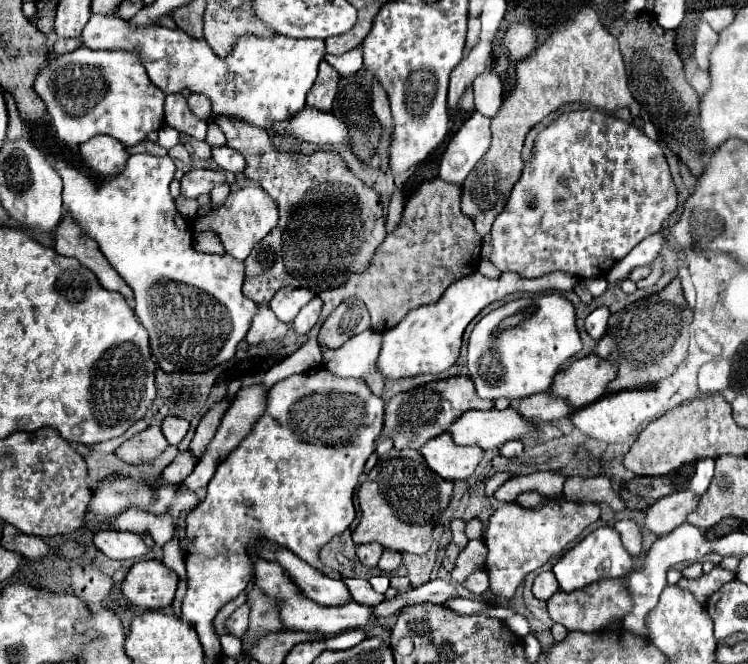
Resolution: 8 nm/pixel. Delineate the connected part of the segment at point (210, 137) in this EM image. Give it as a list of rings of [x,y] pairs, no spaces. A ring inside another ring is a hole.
[[[212,121],[212,123],[208,123],[206,143],[208,143],[208,145],[212,145],[212,147],[222,147],[222,145],[226,145],[226,137],[224,137],[224,133],[220,131],[220,127],[218,127],[214,121]]]

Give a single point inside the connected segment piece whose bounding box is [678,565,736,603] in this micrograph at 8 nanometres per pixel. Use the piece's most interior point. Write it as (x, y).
(703, 587)

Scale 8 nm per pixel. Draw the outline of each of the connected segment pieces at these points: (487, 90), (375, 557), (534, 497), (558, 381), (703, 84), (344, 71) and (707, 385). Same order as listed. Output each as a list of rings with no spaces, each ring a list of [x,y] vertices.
[[[486,71],[474,79],[474,101],[476,111],[484,117],[494,117],[502,105],[504,85],[494,71]]]
[[[364,543],[364,545],[356,547],[356,555],[366,567],[376,567],[382,553],[384,553],[384,547],[378,543]]]
[[[526,491],[526,493],[518,495],[516,503],[522,505],[522,507],[526,507],[526,509],[536,509],[536,507],[540,507],[540,505],[546,503],[546,497],[542,497],[542,495],[536,493],[536,491]]]
[[[588,355],[574,361],[568,369],[558,371],[548,393],[552,397],[566,399],[568,405],[576,411],[598,401],[606,393],[606,387],[614,375],[614,363],[608,363],[596,355]]]
[[[696,71],[692,75],[692,79],[690,79],[690,85],[692,85],[692,89],[698,95],[704,95],[708,91],[708,87],[710,87],[710,75],[708,75],[708,71]]]
[[[362,45],[350,49],[348,53],[344,55],[326,55],[324,57],[326,61],[332,63],[332,67],[340,73],[340,75],[350,75],[350,73],[356,73],[360,67],[362,67]]]
[[[726,359],[710,361],[702,365],[698,371],[698,387],[700,393],[704,395],[720,393],[722,389],[728,387],[728,381],[730,381],[730,361]]]

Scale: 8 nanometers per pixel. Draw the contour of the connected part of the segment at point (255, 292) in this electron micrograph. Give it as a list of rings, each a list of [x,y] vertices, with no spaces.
[[[264,143],[264,151],[248,159],[244,175],[260,183],[260,187],[268,191],[268,195],[276,201],[280,209],[278,225],[252,249],[252,253],[244,261],[246,279],[242,293],[258,305],[268,305],[274,293],[286,285],[306,287],[316,293],[342,285],[348,275],[358,273],[368,265],[376,247],[386,237],[386,219],[378,193],[366,187],[358,177],[354,177],[342,157],[334,151],[318,151],[314,155],[290,155],[276,151],[272,143]]]

